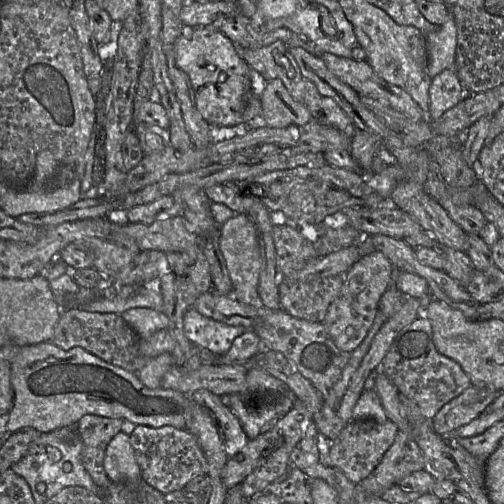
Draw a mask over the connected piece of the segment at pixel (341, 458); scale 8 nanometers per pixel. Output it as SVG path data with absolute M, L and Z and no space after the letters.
M352 420L344 427L336 439L329 442L329 447L322 451L322 462L330 467L339 469L351 482L358 484L366 478L379 464L385 452L395 440L398 432L397 426L390 420L377 422L375 420Z

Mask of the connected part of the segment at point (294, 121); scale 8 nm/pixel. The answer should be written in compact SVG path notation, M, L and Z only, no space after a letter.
M280 79L265 82L260 89L259 99L260 115L268 127L301 126L311 119L310 111L288 93Z

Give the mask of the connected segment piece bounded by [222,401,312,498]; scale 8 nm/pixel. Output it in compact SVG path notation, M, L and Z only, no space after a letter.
M298 401L289 413L269 424L256 438L249 439L241 450L244 459L236 461L230 458L223 468L222 481L225 488L228 490L240 484L245 498L255 493L268 492L269 485L287 472L291 450L299 444L310 420L312 414L301 401Z

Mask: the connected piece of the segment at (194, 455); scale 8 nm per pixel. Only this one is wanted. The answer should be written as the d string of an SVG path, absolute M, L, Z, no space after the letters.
M136 425L129 434L131 446L143 480L164 495L183 490L194 476L208 475L208 463L196 438L184 429L166 425L153 428Z

